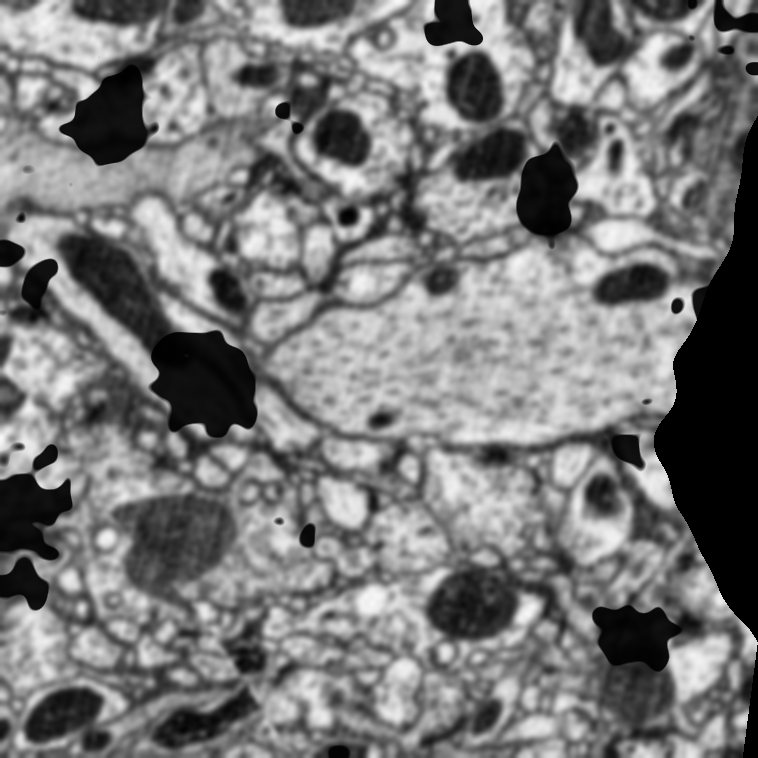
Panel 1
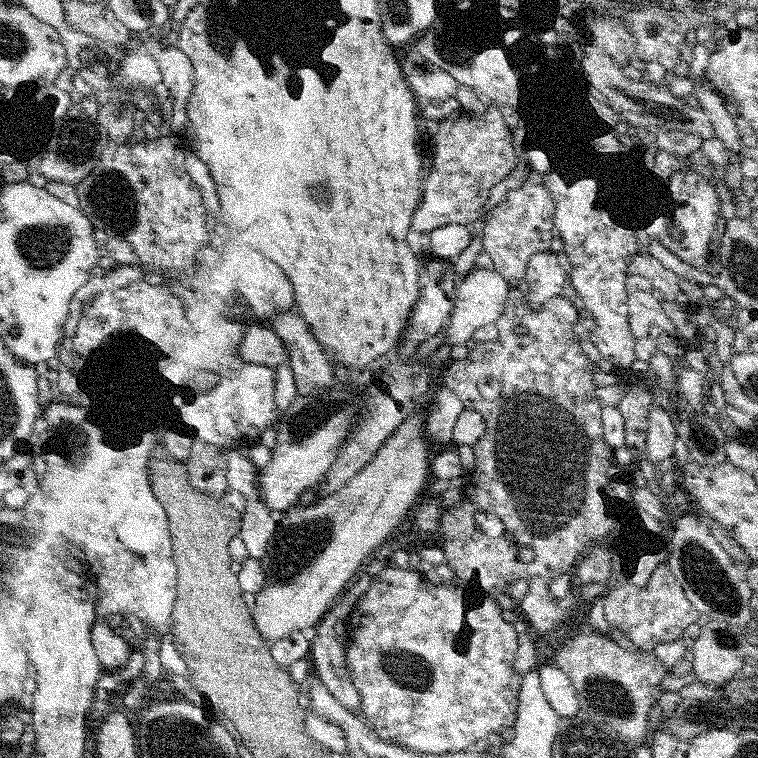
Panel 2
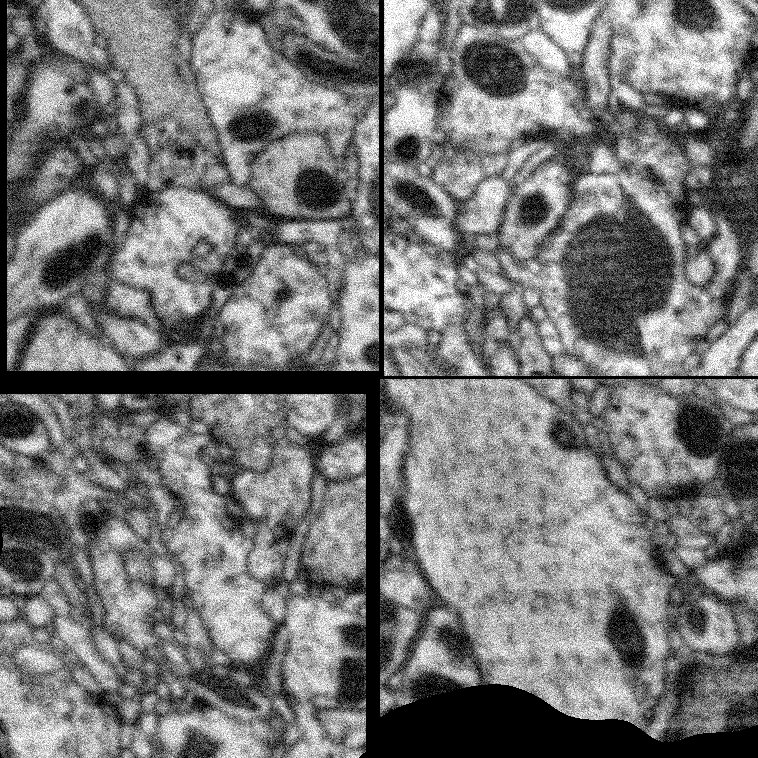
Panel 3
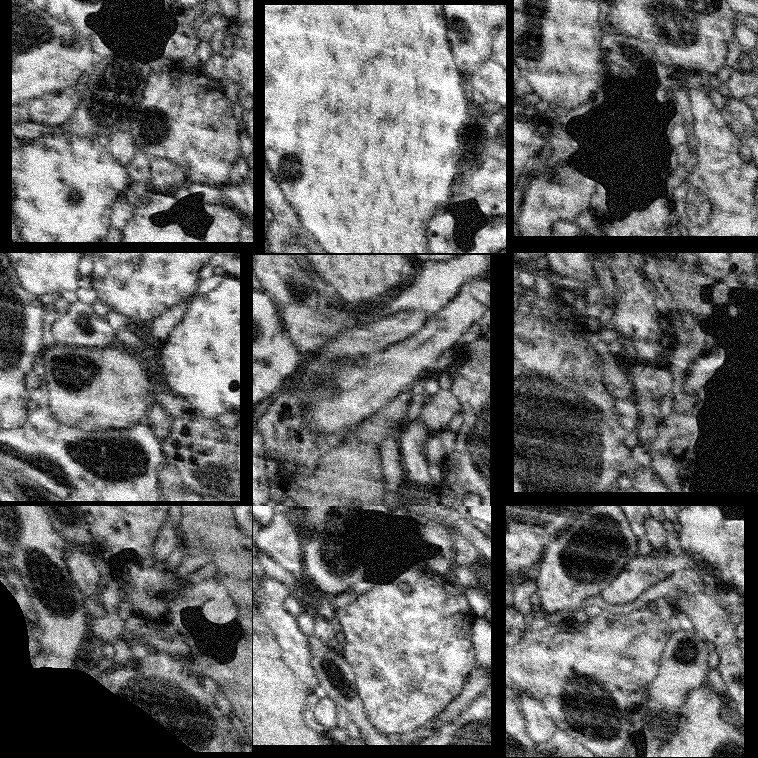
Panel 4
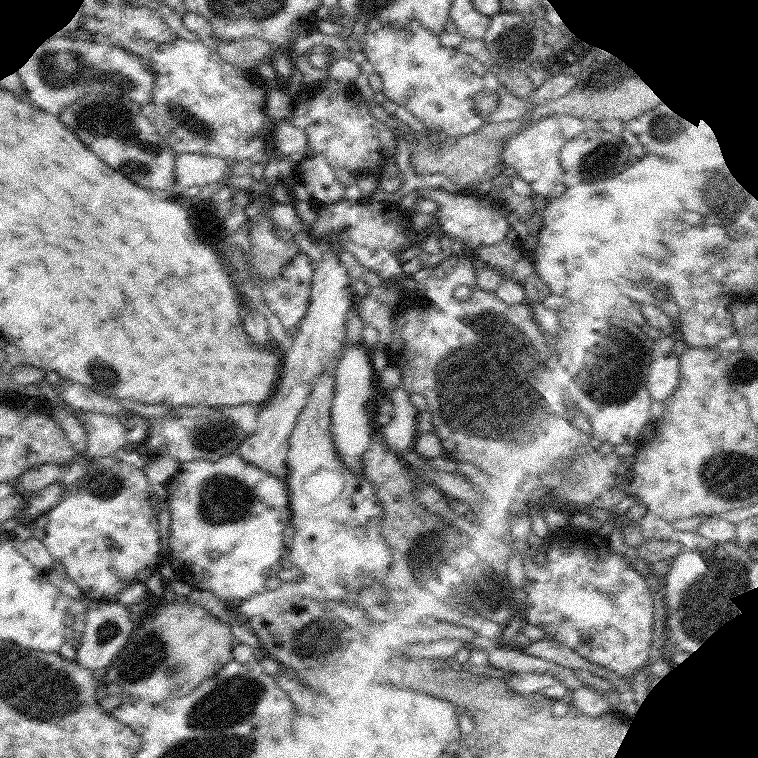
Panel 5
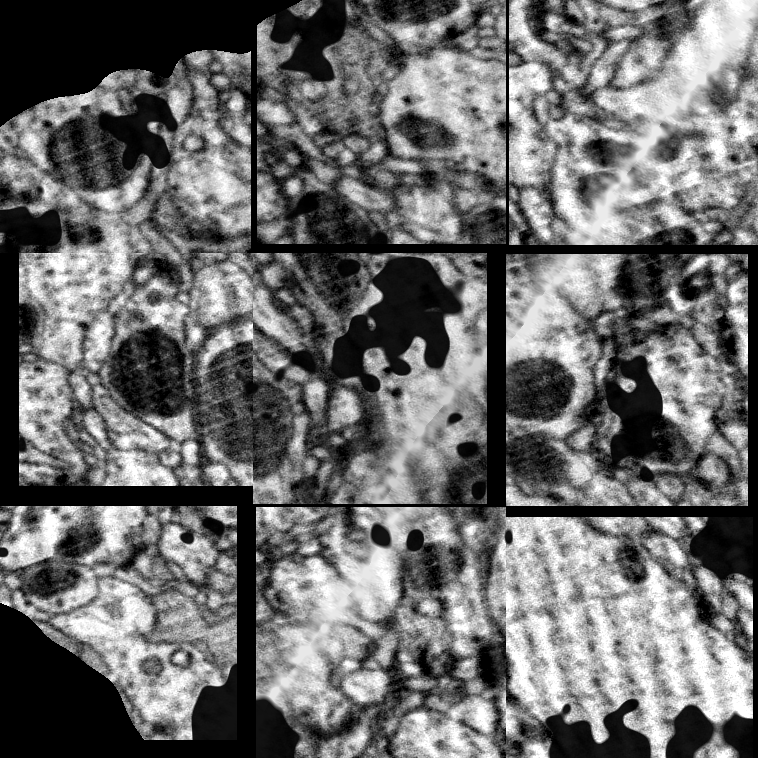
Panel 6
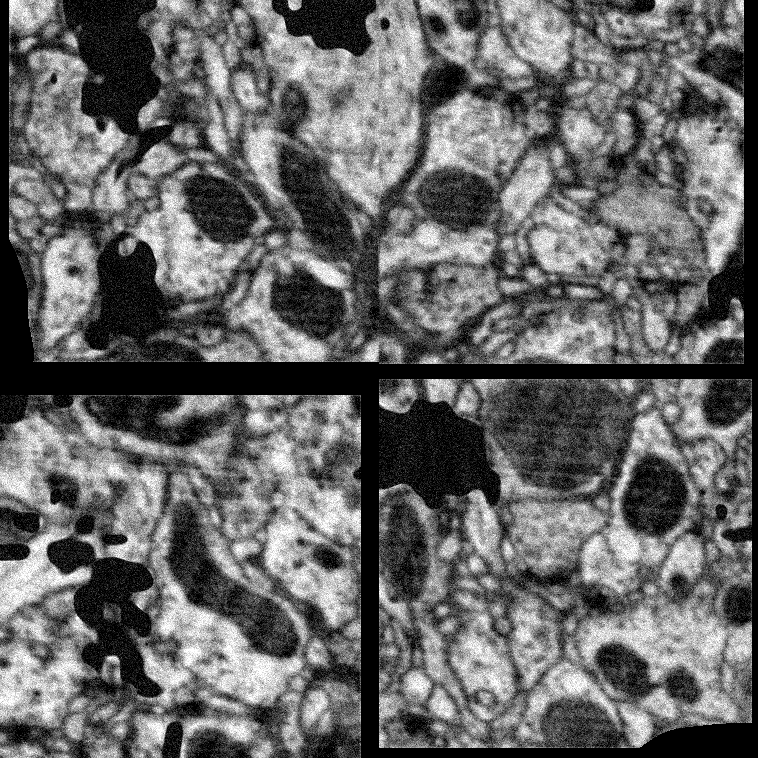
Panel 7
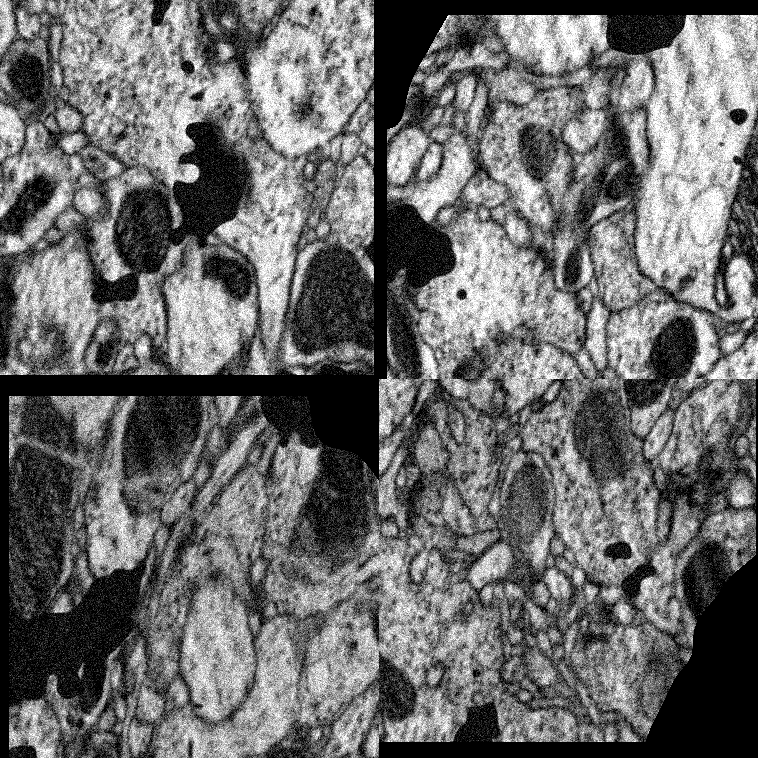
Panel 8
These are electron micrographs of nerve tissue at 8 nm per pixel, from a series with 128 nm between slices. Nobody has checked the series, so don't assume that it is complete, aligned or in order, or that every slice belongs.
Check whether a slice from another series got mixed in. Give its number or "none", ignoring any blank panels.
8

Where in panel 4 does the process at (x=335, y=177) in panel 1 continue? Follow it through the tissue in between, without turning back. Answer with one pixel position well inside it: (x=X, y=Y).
(x=148, y=260)

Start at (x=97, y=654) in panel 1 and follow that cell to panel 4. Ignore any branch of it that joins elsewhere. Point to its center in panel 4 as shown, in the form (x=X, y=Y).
(x=643, y=571)

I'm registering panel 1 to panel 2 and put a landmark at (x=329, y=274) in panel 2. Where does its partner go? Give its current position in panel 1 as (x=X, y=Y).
(x=384, y=346)

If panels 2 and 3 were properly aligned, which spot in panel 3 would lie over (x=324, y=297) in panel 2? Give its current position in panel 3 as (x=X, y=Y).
(x=98, y=357)

